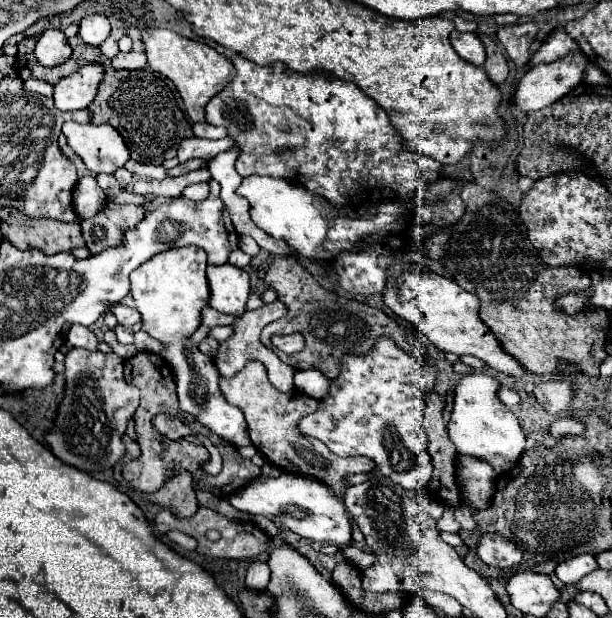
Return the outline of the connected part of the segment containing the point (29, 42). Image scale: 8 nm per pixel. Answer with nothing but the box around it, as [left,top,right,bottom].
[16,35,46,79]

